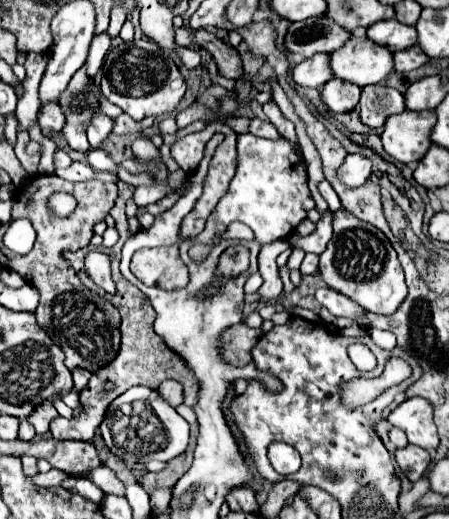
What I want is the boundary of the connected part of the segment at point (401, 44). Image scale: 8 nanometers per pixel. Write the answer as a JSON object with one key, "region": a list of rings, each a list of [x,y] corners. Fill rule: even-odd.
{"region":[[[381,20],[367,28],[367,38],[389,48],[391,52],[407,50],[409,46],[417,44],[417,30],[413,26],[405,26],[393,20]]]}

